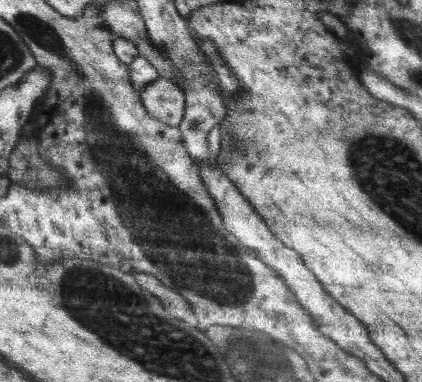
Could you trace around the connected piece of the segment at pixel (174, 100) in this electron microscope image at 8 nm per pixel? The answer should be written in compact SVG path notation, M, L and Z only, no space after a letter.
M159 77L140 92L140 100L149 115L171 127L177 127L185 115L185 95L170 79Z

